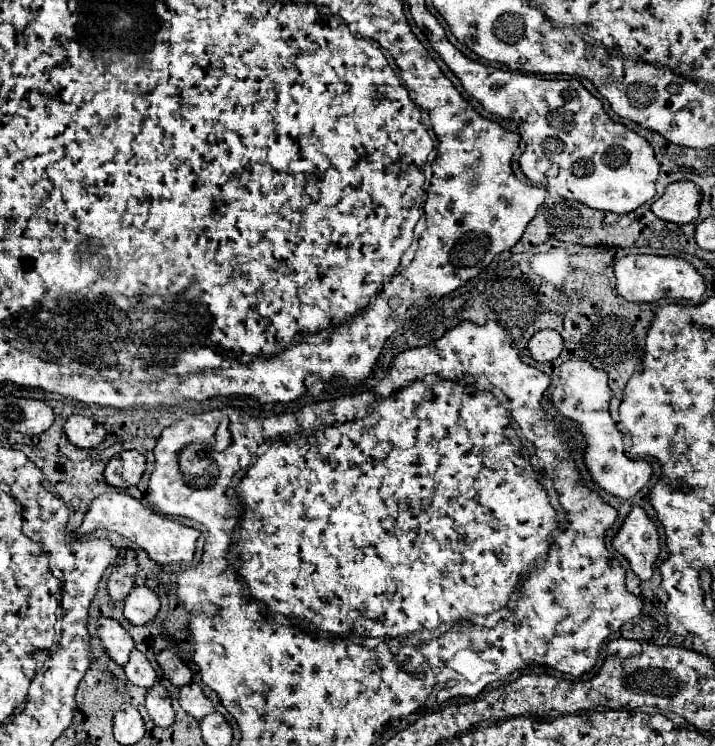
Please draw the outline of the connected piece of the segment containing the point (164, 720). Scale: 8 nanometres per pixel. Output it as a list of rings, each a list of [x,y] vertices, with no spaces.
[[[154,684],[154,686],[148,690],[146,710],[148,710],[150,720],[152,720],[156,726],[166,728],[166,726],[170,726],[170,724],[174,722],[174,710],[172,710],[170,694],[168,694],[168,690],[166,690],[162,684]]]

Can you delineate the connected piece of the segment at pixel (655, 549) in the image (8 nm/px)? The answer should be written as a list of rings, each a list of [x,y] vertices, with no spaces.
[[[632,506],[612,544],[620,554],[626,556],[634,574],[640,580],[652,578],[660,554],[660,538],[654,522],[650,520],[644,508]]]

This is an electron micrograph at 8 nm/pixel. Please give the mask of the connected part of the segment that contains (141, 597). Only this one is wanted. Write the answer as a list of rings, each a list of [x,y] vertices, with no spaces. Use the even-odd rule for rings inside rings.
[[[134,586],[124,600],[124,618],[134,626],[150,622],[158,610],[160,610],[158,596],[144,586]]]

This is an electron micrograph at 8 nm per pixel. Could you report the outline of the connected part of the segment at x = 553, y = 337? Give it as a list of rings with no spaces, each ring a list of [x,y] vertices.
[[[540,330],[532,336],[532,340],[528,342],[528,350],[530,356],[538,362],[550,362],[556,360],[560,356],[564,348],[564,340],[560,334],[556,334],[554,330]]]

